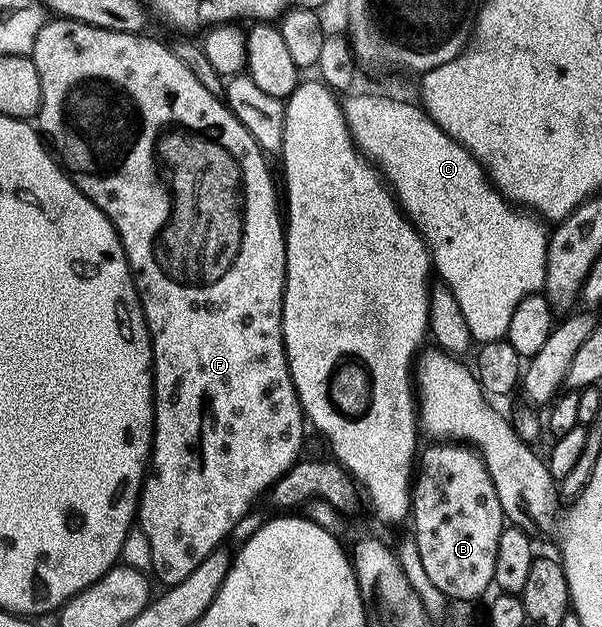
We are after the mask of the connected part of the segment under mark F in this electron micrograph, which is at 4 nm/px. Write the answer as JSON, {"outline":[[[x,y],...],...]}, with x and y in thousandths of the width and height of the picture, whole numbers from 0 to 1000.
{"outline":[[[88,27],[75,33],[70,51],[56,64],[56,77],[50,88],[56,108],[63,108],[63,128],[70,134],[70,166],[63,183],[63,207],[76,222],[85,244],[91,247],[101,265],[120,276],[118,287],[146,317],[156,324],[171,341],[189,357],[189,364],[199,378],[203,396],[213,410],[213,426],[219,431],[219,445],[226,448],[226,464],[233,467],[233,490],[239,493],[239,509],[246,518],[246,534],[252,544],[252,649],[256,651],[256,683],[252,684],[252,727],[246,738],[239,775],[233,781],[233,804],[229,809],[229,844],[239,850],[243,861],[249,868],[249,887],[252,900],[251,914],[272,927],[274,936],[294,935],[316,912],[349,887],[349,880],[367,876],[370,858],[377,860],[384,853],[389,836],[402,829],[420,812],[419,805],[425,801],[425,793],[437,789],[449,780],[465,761],[480,750],[483,743],[500,729],[498,716],[505,711],[505,679],[508,686],[508,668],[503,654],[498,651],[498,640],[488,619],[488,606],[482,600],[482,587],[475,574],[472,560],[472,537],[468,536],[468,485],[472,483],[472,455],[475,453],[475,389],[472,388],[473,356],[468,352],[468,329],[458,324],[458,309],[462,316],[462,297],[452,292],[452,278],[445,273],[447,254],[442,250],[432,231],[415,217],[415,211],[387,185],[382,179],[377,163],[370,155],[359,155],[336,137],[332,128],[316,115],[309,102],[302,102],[294,89],[289,89],[284,72],[264,67],[259,61],[243,61],[238,53],[211,54],[206,49],[171,48],[169,43],[145,41],[136,35],[125,35],[115,29]]]}

